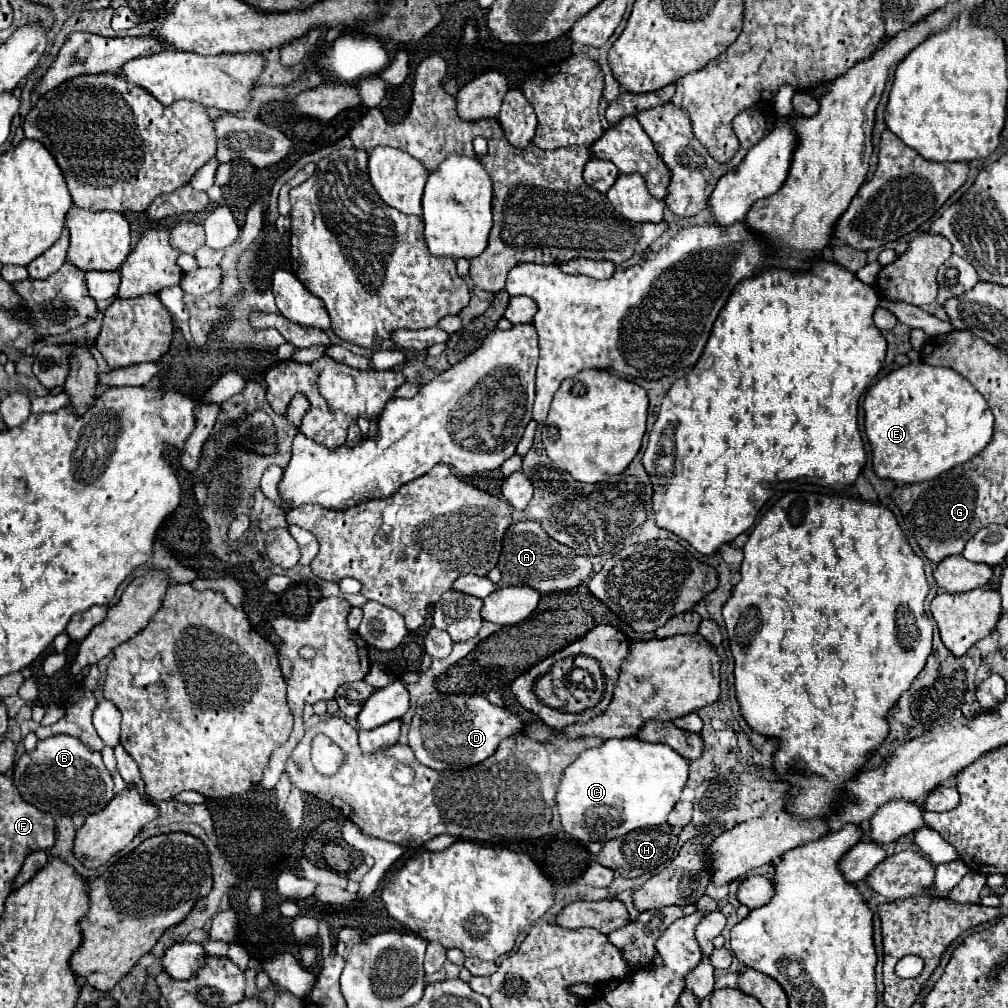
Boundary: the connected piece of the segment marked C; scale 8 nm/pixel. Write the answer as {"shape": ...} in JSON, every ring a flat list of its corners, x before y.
{"shape":[[608,739,600,747,580,753,578,759,564,771,556,793,562,827,568,835,580,839,582,843,606,843,640,827,662,825,668,813,674,809,674,803,680,801,680,793,686,787,686,781,688,759,672,751,672,747,662,743,644,743,638,739]]}

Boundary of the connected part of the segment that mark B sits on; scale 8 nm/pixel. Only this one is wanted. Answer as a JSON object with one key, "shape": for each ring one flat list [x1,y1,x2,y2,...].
{"shape":[[72,735,48,737,38,741,34,751,24,753,14,765,14,785,28,803,52,815,88,817,102,811,114,797,114,781,102,761,102,753,92,751]]}

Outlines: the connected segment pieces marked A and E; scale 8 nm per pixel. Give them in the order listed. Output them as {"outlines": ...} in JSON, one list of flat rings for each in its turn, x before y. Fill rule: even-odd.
{"outlines":[[[518,521,508,527,502,539,498,569,502,573,502,585,528,585,542,595,574,589,592,575,590,559,554,541,538,521]],[[920,361,908,363,872,385,864,399,864,411,866,435,874,457,874,473,878,477,892,479,898,485,922,483,960,463,972,461,990,443,994,429,994,415,988,409,988,403,966,377,948,367,932,367]]]}

